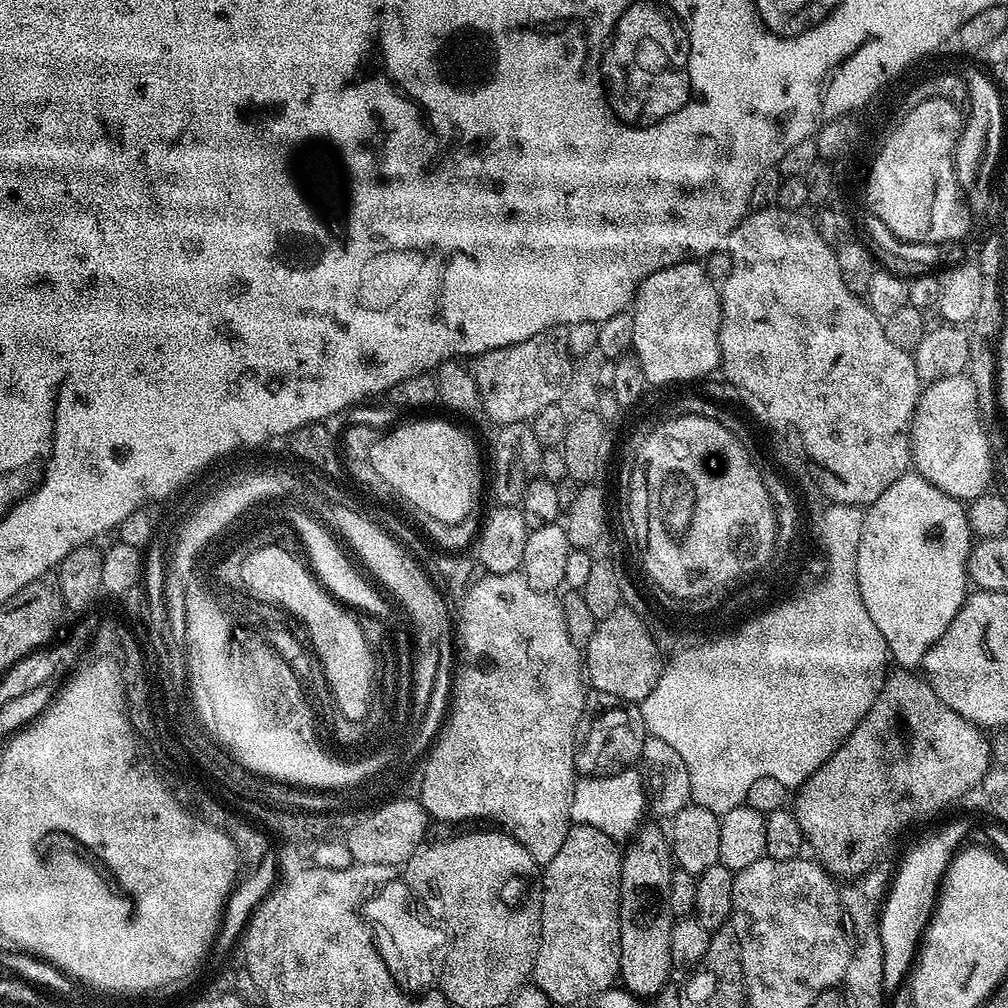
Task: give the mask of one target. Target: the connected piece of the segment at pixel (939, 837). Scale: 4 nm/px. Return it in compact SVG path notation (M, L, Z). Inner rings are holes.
M967 819L952 820L949 824L934 829L929 836L922 837L901 860L898 860L898 867L891 879L887 896L884 897L879 917L881 946L884 951L885 993L892 994L892 991L903 980L905 983L906 977L913 967L914 957L917 955L924 929L928 927L928 921L931 920L936 907L944 874L947 872L953 856L967 839Z

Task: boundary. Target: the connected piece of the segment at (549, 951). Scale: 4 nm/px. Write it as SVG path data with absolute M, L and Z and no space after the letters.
M572 824L566 834L566 842L562 842L562 847L558 849L558 854L550 858L550 862L543 865L542 875L540 878L540 941L538 942L538 958L532 967L530 977L531 983L546 998L552 1000L553 1005L576 1004L583 1005L585 1000L591 1000L600 992L607 992L609 988L617 983L620 975L620 861L622 859L622 848L617 841L610 839L602 830L594 830L594 826L585 824Z

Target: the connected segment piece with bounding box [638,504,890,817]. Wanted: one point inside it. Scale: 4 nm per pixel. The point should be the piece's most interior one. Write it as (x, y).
(776, 701)

